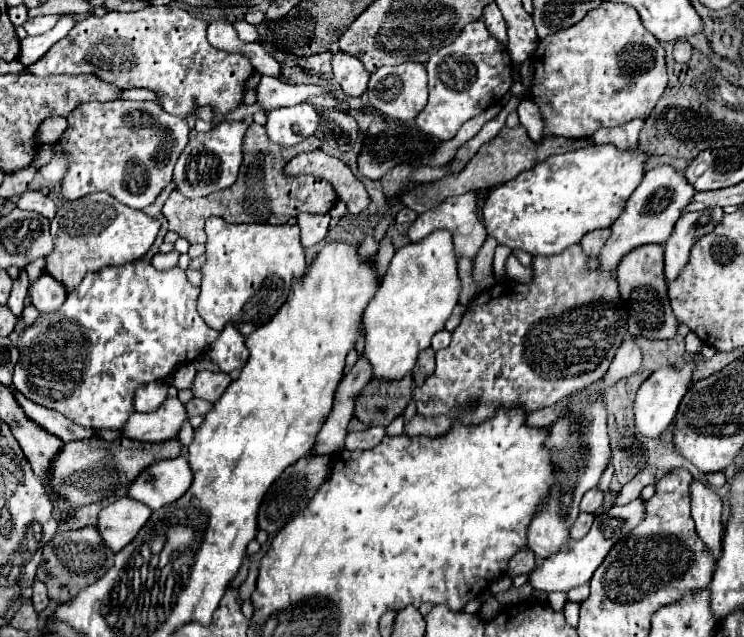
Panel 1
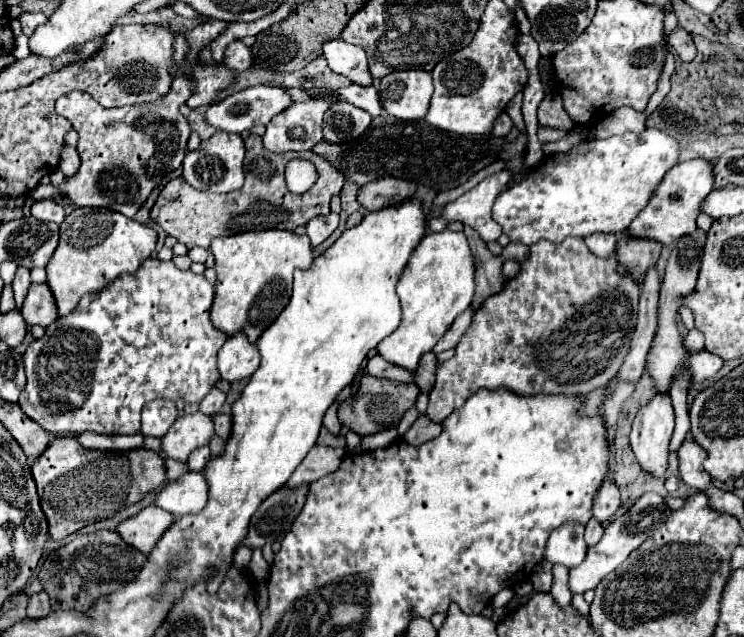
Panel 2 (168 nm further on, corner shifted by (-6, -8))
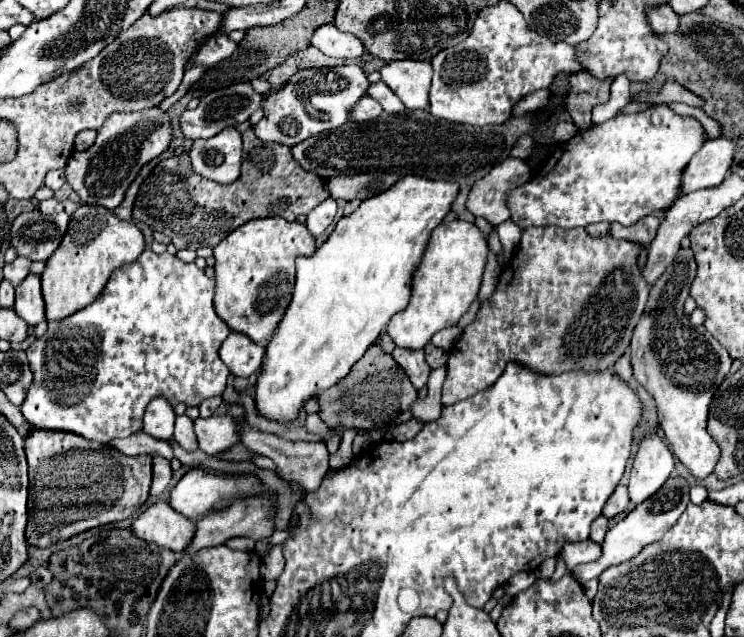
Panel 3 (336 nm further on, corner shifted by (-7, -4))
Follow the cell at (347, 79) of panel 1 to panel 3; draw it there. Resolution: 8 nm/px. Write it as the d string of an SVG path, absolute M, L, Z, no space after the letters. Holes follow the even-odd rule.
M322 24L316 28L310 42L320 52L334 58L360 58L364 54L364 44L356 36L340 32L334 24Z

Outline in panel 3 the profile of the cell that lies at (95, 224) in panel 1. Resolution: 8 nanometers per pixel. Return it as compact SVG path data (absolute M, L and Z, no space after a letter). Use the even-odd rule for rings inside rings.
M80 206L68 224L68 234L56 252L48 258L42 272L42 296L46 320L62 320L80 308L86 308L106 286L112 270L134 262L144 252L144 236L132 224L116 218L102 206Z

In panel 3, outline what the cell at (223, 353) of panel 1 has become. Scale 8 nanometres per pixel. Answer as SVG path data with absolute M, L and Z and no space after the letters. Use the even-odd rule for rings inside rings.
M230 332L230 336L222 342L218 354L228 370L240 378L252 376L264 360L264 348L250 338L244 338L244 334L236 332Z

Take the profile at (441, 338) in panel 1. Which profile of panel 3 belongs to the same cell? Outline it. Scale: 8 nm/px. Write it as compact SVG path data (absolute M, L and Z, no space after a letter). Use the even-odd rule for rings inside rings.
M452 326L452 328L440 330L438 334L434 334L430 342L432 342L434 346L442 348L442 350L450 350L450 348L456 344L456 340L460 338L460 334L462 334L462 330L460 330L458 326Z

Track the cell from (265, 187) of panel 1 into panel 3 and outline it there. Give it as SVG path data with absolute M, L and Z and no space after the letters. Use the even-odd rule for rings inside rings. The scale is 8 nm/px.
M252 128L246 130L242 136L244 136L244 162L242 162L242 174L236 182L216 184L212 180L200 178L200 174L196 174L192 170L188 152L182 152L180 156L164 158L156 164L156 168L150 172L150 176L144 178L144 182L138 190L136 202L132 206L134 220L140 220L148 228L166 234L178 250L182 250L182 248L198 250L202 246L214 248L226 234L234 232L238 226L242 226L254 218L282 216L282 218L294 222L300 214L308 214L314 206L318 206L320 202L324 202L328 198L328 194L324 194L322 178L316 174L308 174L306 170L296 166L296 160L292 158L288 146L276 144L276 142L262 142L256 138Z

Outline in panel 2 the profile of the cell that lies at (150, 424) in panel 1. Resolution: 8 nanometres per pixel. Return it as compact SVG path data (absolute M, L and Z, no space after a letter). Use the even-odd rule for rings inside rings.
M203 412L183 414L175 420L167 436L161 438L161 450L175 460L187 460L187 456L199 448L207 446L213 436L213 420Z

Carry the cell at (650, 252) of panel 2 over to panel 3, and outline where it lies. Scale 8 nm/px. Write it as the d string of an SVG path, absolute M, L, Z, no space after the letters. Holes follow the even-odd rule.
M648 216L642 218L640 222L636 222L634 226L620 226L618 222L614 222L610 226L610 234L614 238L624 238L624 240L632 240L632 242L640 242L644 246L648 246L652 242L652 238L656 236L658 230L658 216Z

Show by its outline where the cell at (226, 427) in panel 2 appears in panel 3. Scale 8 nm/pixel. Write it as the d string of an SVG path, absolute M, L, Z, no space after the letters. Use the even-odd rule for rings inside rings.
M240 418L240 424L242 424L242 444L256 454L272 458L278 466L278 474L284 480L302 482L308 492L314 492L320 488L320 482L322 482L324 474L328 472L328 456L330 456L324 442L292 442L292 440L278 438L274 434L266 434L256 428L250 428L242 418Z

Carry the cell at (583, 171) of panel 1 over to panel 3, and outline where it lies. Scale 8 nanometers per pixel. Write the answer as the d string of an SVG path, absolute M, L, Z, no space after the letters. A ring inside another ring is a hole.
M664 104L636 114L618 114L604 124L582 130L567 142L559 143L540 174L532 176L524 186L520 186L520 190L510 194L508 204L512 210L512 220L520 228L550 224L560 228L576 228L602 220L632 226L644 216L666 210L666 206L672 206L672 202L680 198L682 172L704 142L706 132L696 118L680 116Z

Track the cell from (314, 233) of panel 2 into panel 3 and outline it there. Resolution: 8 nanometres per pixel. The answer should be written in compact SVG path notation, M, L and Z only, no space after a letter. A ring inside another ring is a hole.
M326 198L322 204L318 204L308 214L308 220L306 220L306 226L308 226L310 234L312 236L320 236L332 224L334 214L336 214L336 202L332 198Z

